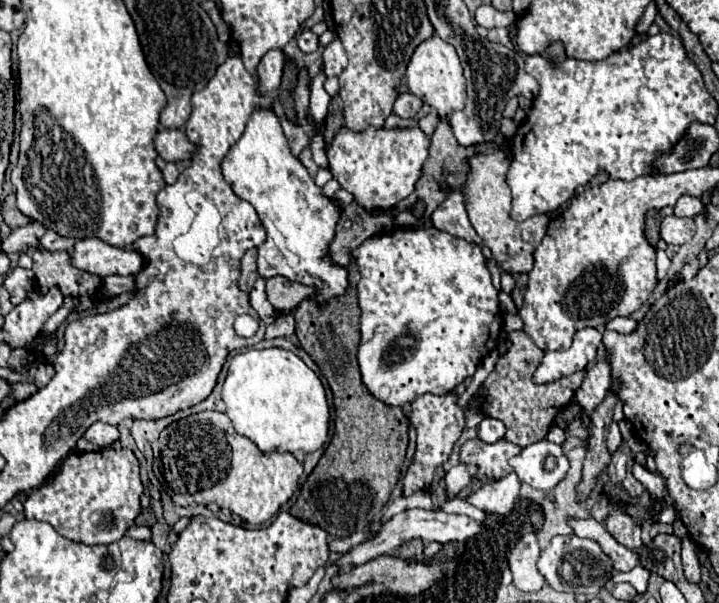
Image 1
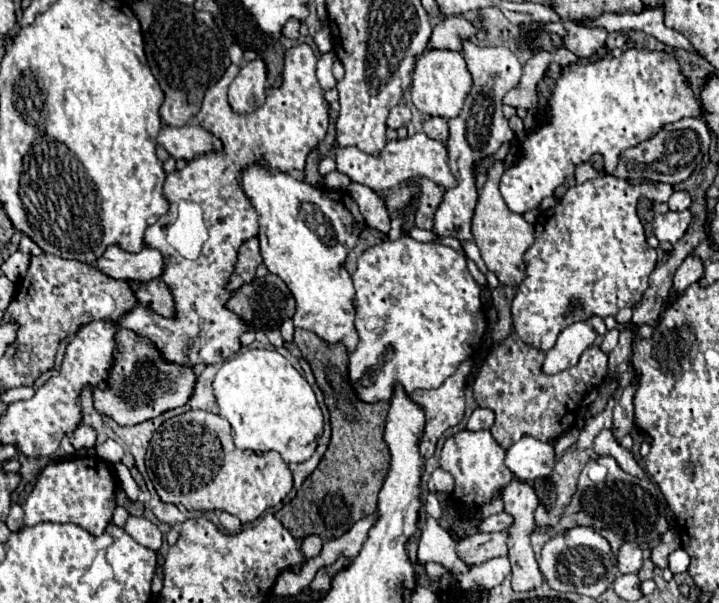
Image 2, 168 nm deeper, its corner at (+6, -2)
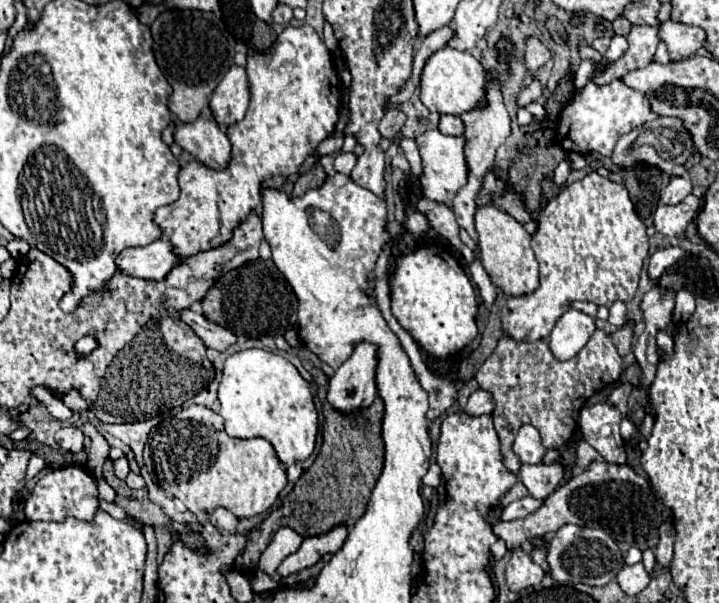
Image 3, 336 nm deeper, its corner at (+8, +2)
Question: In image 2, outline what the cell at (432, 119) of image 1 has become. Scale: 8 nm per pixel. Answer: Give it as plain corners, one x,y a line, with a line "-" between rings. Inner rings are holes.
434,116
424,122
424,132
434,140
448,140
448,122
440,116

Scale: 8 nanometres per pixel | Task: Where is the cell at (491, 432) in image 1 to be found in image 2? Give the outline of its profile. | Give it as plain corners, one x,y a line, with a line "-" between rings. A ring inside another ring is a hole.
476,408
468,420
468,430
484,430
492,428
494,412
490,408

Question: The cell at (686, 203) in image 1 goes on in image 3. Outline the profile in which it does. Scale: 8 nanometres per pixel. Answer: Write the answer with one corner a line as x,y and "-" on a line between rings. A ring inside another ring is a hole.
674,176
674,178
668,182
668,186
664,188
662,202
664,202
664,204
678,204
678,202
682,202
690,192
692,192
690,178
688,178
688,176

